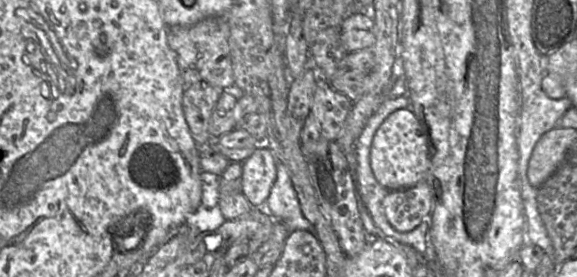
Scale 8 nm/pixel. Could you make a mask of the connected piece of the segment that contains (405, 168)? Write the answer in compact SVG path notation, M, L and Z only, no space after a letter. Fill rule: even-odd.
M410 107L393 111L377 129L370 149L370 166L375 179L388 190L410 187L425 180L431 163L424 128Z

